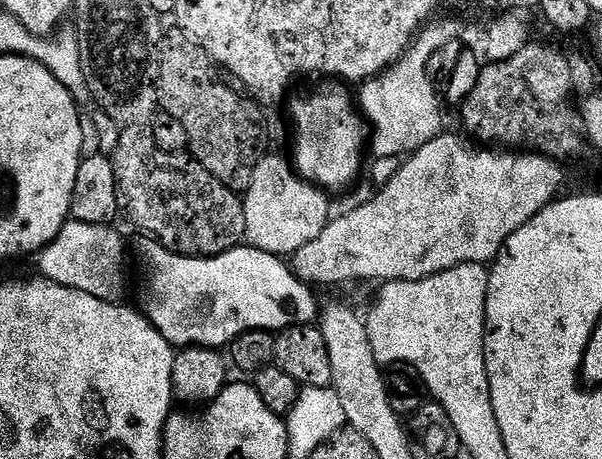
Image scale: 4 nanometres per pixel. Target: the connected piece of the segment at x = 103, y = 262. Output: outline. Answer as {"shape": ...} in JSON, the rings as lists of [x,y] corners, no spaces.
{"shape":[[[75,221],[65,223],[60,238],[39,256],[39,274],[49,283],[57,283],[60,287],[90,293],[90,297],[98,297],[107,303],[120,303],[124,290],[128,287],[128,255],[124,252],[124,239],[115,229],[112,225],[84,224]]]}

